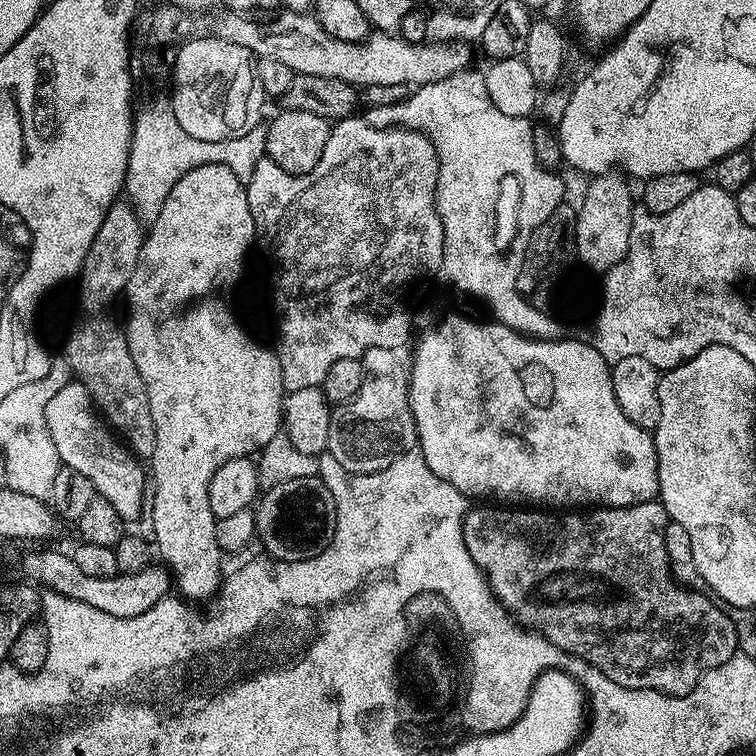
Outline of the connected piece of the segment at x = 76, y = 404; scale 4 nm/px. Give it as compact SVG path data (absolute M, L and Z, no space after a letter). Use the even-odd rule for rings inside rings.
M69 382L58 390L58 394L54 394L54 398L50 398L46 406L46 426L50 430L50 438L54 438L61 465L86 474L96 494L106 498L106 502L118 510L121 520L131 522L143 512L145 515L145 465L113 435L108 424L98 415L84 384Z

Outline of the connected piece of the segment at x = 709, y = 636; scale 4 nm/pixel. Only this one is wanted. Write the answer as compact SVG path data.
M659 499L647 500L641 504L631 504L625 508L601 508L599 506L593 507L591 510L568 510L563 514L557 514L552 510L528 510L532 512L523 512L520 508L508 508L512 506L496 506L500 508L476 508L473 507L464 515L464 541L466 542L466 550L470 554L470 558L474 558L474 562L480 567L484 577L488 579L488 586L491 588L492 593L496 599L508 609L508 615L516 621L517 624L523 626L525 629L533 632L540 633L545 636L547 640L554 646L558 646L563 652L568 653L570 656L578 656L586 664L592 664L602 674L606 674L606 678L610 678L614 682L618 682L618 686L623 688L633 688L634 690L658 690L664 692L668 696L684 696L690 690L694 690L694 686L700 681L703 676L710 670L714 670L718 666L722 666L722 662L726 662L730 657L737 655L738 645L736 643L736 627L732 621L731 615L711 595L705 594L703 591L691 592L688 588L683 588L682 585L676 584L676 580L672 577L672 564L668 561L668 540L664 535L667 534L668 528L670 529L670 521L668 519L668 512L665 510L663 504Z

